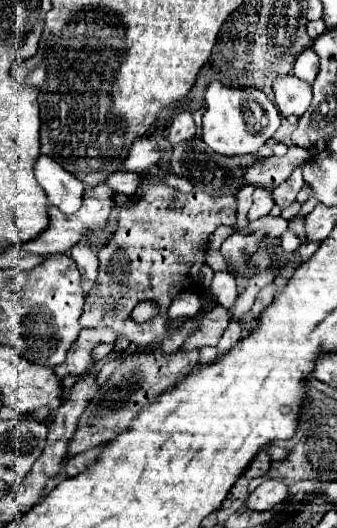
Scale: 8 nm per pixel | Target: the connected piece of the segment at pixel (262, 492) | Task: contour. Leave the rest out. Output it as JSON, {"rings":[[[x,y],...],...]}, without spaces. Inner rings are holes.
{"rings":[[[266,479],[260,487],[256,487],[256,491],[250,493],[246,505],[250,509],[256,511],[264,511],[264,509],[272,509],[274,505],[282,503],[288,497],[288,485],[280,479]]]}

